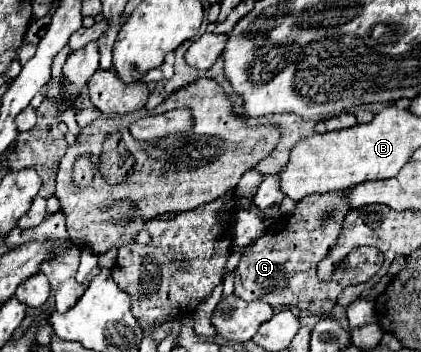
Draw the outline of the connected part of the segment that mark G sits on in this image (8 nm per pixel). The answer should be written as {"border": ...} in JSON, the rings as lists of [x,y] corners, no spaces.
{"border":[[[313,194],[313,196],[307,196],[305,200],[301,200],[297,204],[297,210],[293,216],[285,216],[279,222],[273,222],[269,226],[267,234],[263,238],[259,238],[257,242],[253,242],[249,246],[249,252],[245,252],[241,256],[241,262],[235,268],[233,294],[245,302],[263,300],[271,306],[291,306],[293,304],[293,306],[299,306],[301,310],[307,310],[309,314],[329,312],[335,306],[335,300],[345,286],[367,282],[369,278],[373,278],[379,272],[379,268],[383,264],[383,256],[381,256],[381,252],[377,252],[377,248],[361,246],[361,248],[355,248],[353,252],[349,252],[345,262],[341,262],[337,266],[330,280],[319,280],[317,278],[317,264],[327,254],[327,250],[337,242],[337,234],[341,232],[341,228],[329,228],[329,222],[331,222],[329,216],[327,216],[327,220],[321,220],[321,194]]]}

